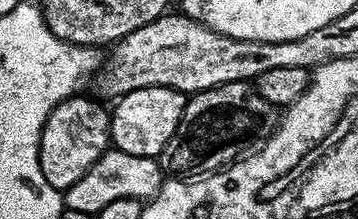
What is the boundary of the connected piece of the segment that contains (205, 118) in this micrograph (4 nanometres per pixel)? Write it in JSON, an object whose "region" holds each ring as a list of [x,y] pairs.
{"region":[[[250,82],[196,91],[188,98],[181,121],[165,145],[161,166],[171,177],[206,177],[258,153],[275,136],[280,122],[280,108],[265,101]]]}

